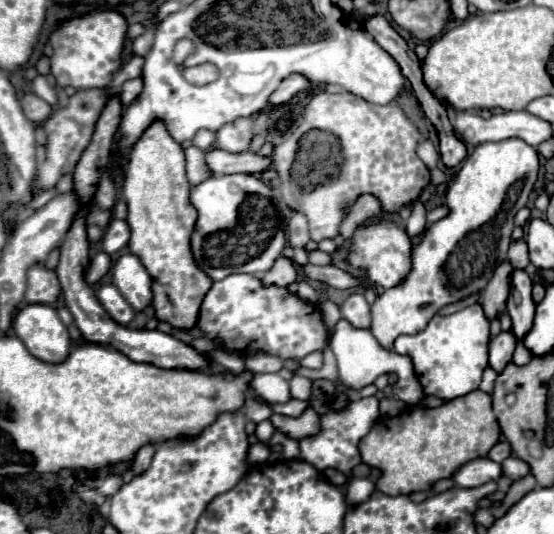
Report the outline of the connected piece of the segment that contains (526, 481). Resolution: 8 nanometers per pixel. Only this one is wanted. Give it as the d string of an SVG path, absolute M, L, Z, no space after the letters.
M526 476L526 478L522 478L522 480L514 482L514 484L512 484L512 488L508 490L506 498L502 500L502 506L504 506L504 508L514 506L514 504L524 496L524 494L528 494L530 490L534 490L536 486L538 486L538 482L536 482L536 478L534 478L534 476Z

